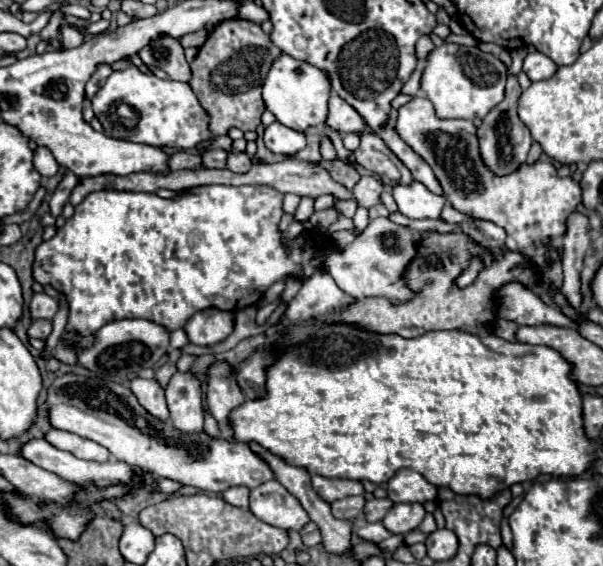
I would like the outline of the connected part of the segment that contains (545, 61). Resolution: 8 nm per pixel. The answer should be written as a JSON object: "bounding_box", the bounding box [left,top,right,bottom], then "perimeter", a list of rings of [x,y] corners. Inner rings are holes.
{"bounding_box":[523,51,557,81],"perimeter":[[[535,51],[535,53],[529,53],[525,57],[525,63],[523,63],[523,71],[527,73],[527,77],[531,81],[545,81],[549,77],[553,77],[557,73],[557,65],[543,53]]]}

